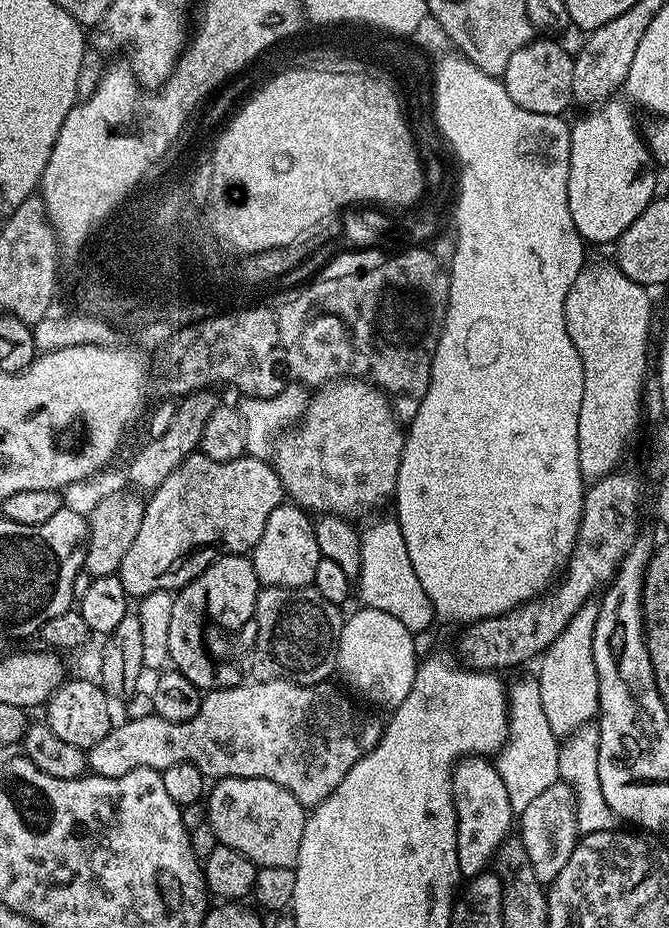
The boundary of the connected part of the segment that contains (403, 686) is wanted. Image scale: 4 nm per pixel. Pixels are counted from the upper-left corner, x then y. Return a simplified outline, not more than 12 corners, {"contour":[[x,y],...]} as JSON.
{"contour":[[362,606],[339,632],[339,675],[394,710],[420,654],[415,633]]}

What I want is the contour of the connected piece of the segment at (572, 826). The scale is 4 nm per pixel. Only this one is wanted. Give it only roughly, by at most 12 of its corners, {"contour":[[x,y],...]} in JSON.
{"contour":[[557,782],[519,813],[518,839],[545,886],[580,835],[576,793]]}

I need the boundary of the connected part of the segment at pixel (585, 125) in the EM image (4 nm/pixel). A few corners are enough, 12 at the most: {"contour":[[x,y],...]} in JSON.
{"contour":[[611,98],[571,125],[568,201],[589,245],[642,214],[644,137]]}

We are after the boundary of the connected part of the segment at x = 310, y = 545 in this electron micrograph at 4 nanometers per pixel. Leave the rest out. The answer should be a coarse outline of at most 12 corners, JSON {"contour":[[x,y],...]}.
{"contour":[[282,502],[252,547],[265,588],[306,588],[320,561],[314,520]]}

